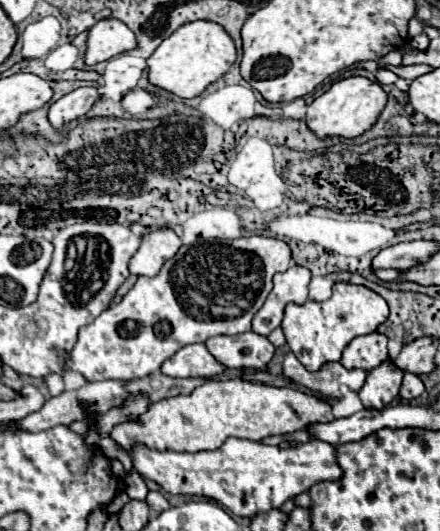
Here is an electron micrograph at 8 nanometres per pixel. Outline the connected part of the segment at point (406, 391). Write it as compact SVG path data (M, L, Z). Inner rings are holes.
M406 372L406 374L404 374L402 388L400 388L400 396L402 396L404 400L414 400L414 398L418 398L422 392L424 392L424 382L420 380L420 376Z

